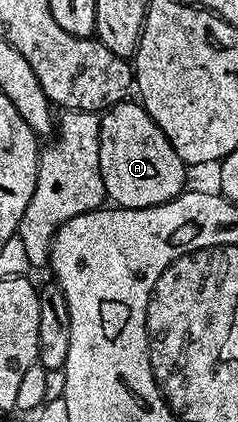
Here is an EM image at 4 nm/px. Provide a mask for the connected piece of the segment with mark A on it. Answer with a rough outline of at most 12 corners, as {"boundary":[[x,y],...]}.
{"boundary":[[136,100],[103,111],[100,167],[117,207],[185,189],[186,163]]}

